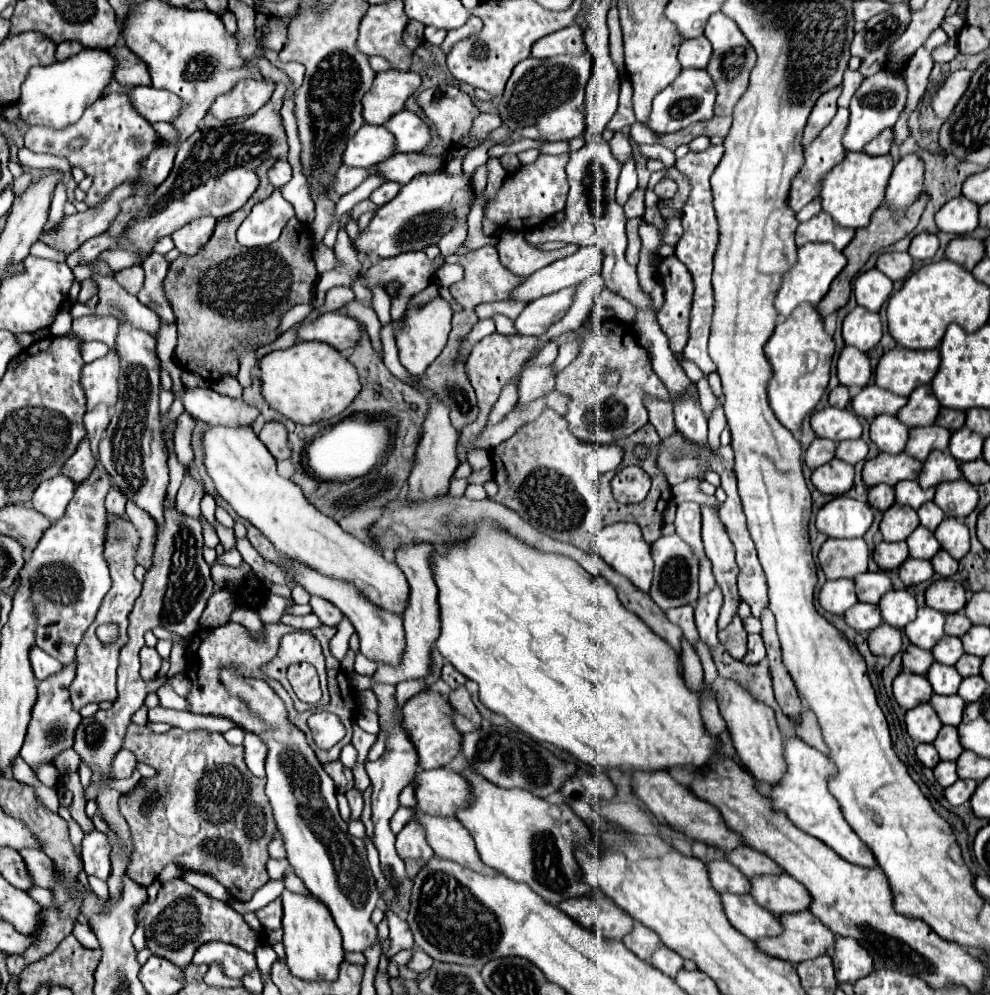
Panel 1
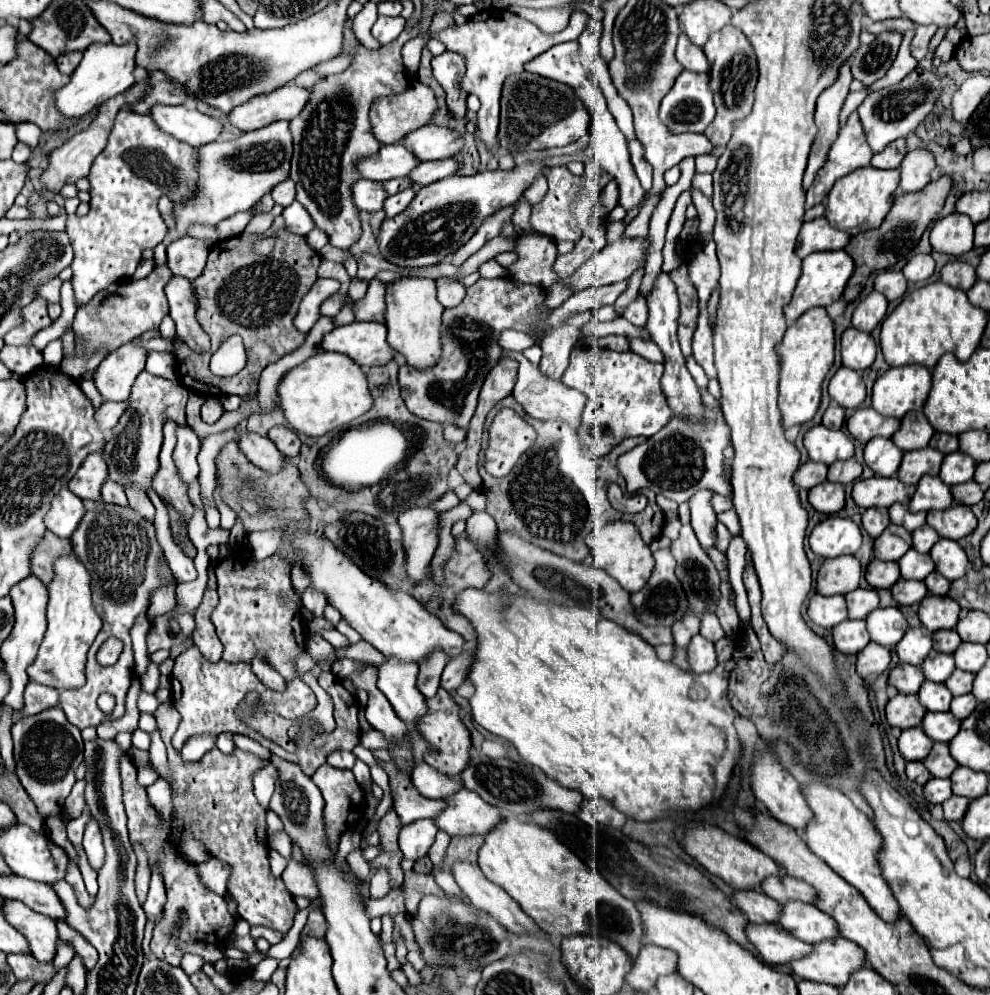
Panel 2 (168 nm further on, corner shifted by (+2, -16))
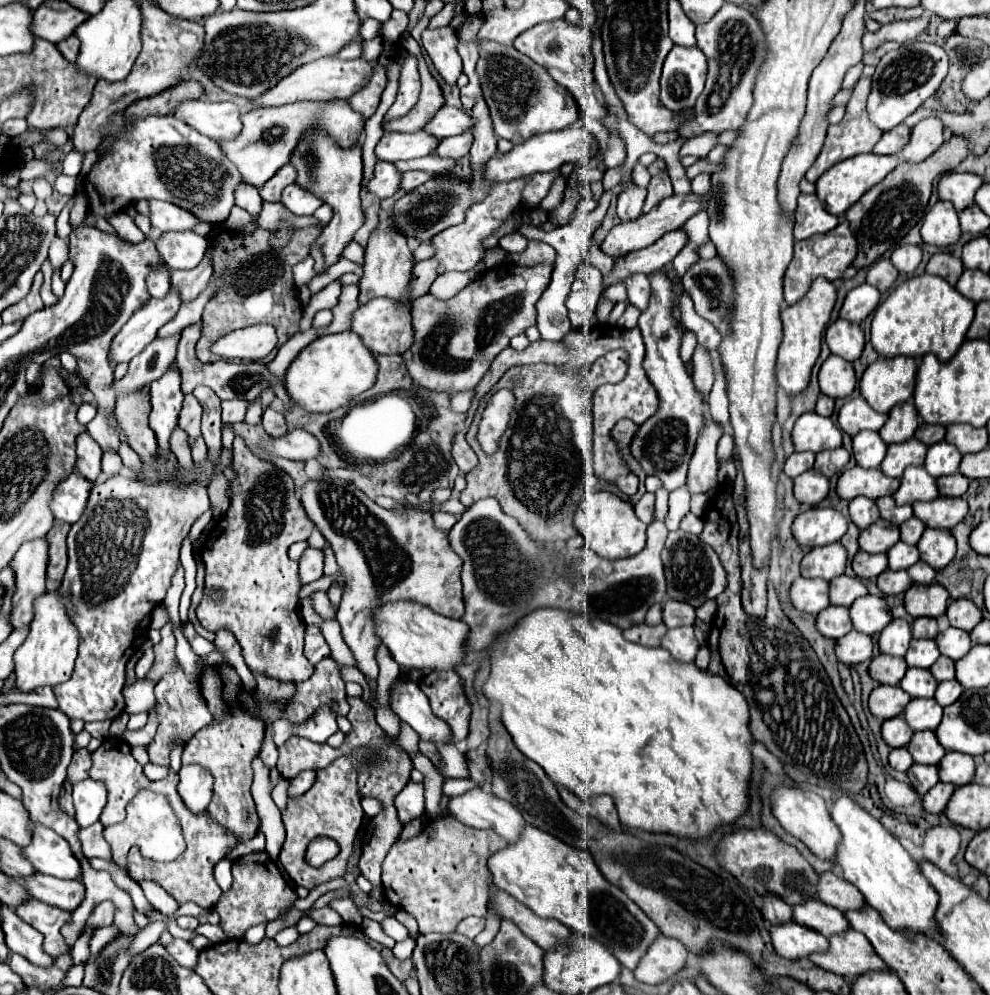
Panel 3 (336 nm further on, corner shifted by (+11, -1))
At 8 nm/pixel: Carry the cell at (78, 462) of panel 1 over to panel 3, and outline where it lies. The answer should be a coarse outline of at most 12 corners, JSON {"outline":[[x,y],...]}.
{"outline":[[77,437],[77,469],[89,481],[101,475],[103,449]]}

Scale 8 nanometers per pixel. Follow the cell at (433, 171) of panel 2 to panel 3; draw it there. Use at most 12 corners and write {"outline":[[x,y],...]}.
{"outline":[[465,131],[439,143],[435,155],[461,159],[469,153],[473,133]]}

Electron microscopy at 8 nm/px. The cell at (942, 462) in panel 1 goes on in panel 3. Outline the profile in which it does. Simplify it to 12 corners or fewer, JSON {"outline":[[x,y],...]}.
{"outline":[[907,467],[893,495],[897,505],[939,497],[925,467]]}

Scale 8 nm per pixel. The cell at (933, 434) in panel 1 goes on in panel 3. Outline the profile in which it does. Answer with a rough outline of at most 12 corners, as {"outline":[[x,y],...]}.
{"outline":[[915,437],[889,445],[881,463],[887,477],[923,465],[927,447]]}

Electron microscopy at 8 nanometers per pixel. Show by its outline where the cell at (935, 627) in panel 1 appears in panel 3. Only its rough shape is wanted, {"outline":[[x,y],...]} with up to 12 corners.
{"outline":[[893,619],[879,635],[881,653],[903,657],[909,649],[911,627]]}

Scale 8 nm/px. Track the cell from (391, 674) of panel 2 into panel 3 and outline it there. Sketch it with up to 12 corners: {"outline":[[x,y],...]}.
{"outline":[[407,677],[389,705],[423,741],[451,743],[449,725]]}

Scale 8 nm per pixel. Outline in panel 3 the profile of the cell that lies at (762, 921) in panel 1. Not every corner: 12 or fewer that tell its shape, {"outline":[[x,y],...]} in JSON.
{"outline":[[799,923],[769,927],[789,961],[829,949],[827,937]]}

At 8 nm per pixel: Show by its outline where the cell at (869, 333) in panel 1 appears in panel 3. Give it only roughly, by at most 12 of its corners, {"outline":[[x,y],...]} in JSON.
{"outline":[[837,319],[825,341],[847,361],[861,357],[865,335],[859,325]]}

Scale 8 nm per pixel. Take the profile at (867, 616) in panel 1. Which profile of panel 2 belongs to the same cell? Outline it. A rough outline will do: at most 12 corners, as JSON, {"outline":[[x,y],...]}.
{"outline":[[844,620],[832,630],[836,650],[858,654],[870,644],[864,620]]}

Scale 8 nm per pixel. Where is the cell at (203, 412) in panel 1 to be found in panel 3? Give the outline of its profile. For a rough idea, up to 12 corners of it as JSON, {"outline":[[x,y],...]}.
{"outline":[[305,429],[265,443],[267,455],[315,459],[321,443]]}

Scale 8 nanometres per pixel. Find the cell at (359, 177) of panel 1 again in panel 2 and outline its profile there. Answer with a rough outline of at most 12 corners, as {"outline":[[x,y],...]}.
{"outline":[[358,180],[352,200],[358,210],[376,212],[386,200],[380,182]]}

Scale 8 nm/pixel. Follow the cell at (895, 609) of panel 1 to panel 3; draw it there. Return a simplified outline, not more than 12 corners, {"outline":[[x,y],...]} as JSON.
{"outline":[[865,595],[853,601],[853,627],[879,635],[891,623],[885,599]]}

